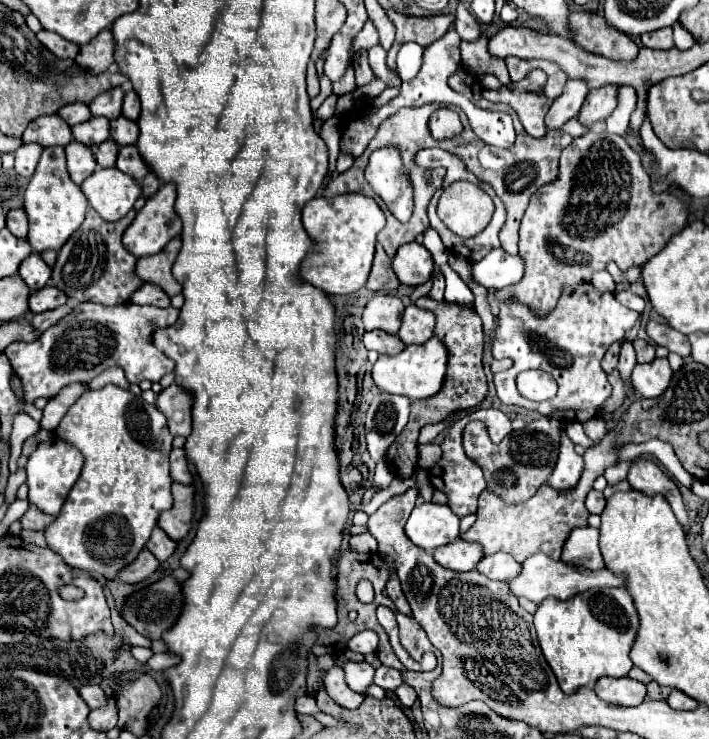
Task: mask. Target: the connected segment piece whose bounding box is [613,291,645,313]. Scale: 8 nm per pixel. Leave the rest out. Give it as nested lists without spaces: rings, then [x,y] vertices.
[[[615,291],[613,293],[615,295],[615,299],[621,303],[621,305],[625,305],[625,307],[629,307],[629,309],[633,309],[633,311],[643,311],[643,307],[645,307],[645,301],[639,297],[639,295],[635,295],[635,293],[631,293],[631,291]]]

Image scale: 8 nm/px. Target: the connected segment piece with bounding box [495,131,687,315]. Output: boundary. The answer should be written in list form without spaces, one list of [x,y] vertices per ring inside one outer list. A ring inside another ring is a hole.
[[[587,131],[583,137],[577,137],[569,147],[561,151],[557,179],[553,183],[539,187],[531,197],[531,203],[521,223],[519,239],[519,255],[525,263],[525,275],[519,283],[515,283],[515,287],[495,291],[495,299],[499,303],[515,299],[517,303],[527,303],[527,307],[535,311],[535,315],[547,315],[547,311],[553,311],[565,285],[589,283],[595,269],[607,269],[609,261],[615,261],[619,269],[643,265],[655,253],[659,253],[663,245],[673,235],[677,235],[685,225],[687,211],[683,203],[679,199],[671,199],[671,195],[667,193],[655,195],[655,191],[651,191],[649,175],[643,171],[639,155],[631,149],[625,137],[611,135],[607,131]]]

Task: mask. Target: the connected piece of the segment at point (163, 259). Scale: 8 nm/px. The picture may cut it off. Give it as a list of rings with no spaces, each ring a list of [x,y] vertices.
[[[175,237],[171,239],[171,243],[167,243],[167,247],[161,253],[137,259],[137,267],[135,267],[137,277],[145,283],[161,287],[163,291],[167,291],[169,297],[181,293],[181,285],[171,275],[171,265],[175,263],[179,249],[181,249],[181,239]]]

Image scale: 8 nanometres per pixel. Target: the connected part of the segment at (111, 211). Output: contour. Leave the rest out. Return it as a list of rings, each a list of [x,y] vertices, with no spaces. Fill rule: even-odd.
[[[117,167],[93,171],[81,183],[81,191],[85,193],[89,205],[105,221],[117,221],[125,217],[135,199],[141,195],[139,183],[133,177],[121,173]]]

